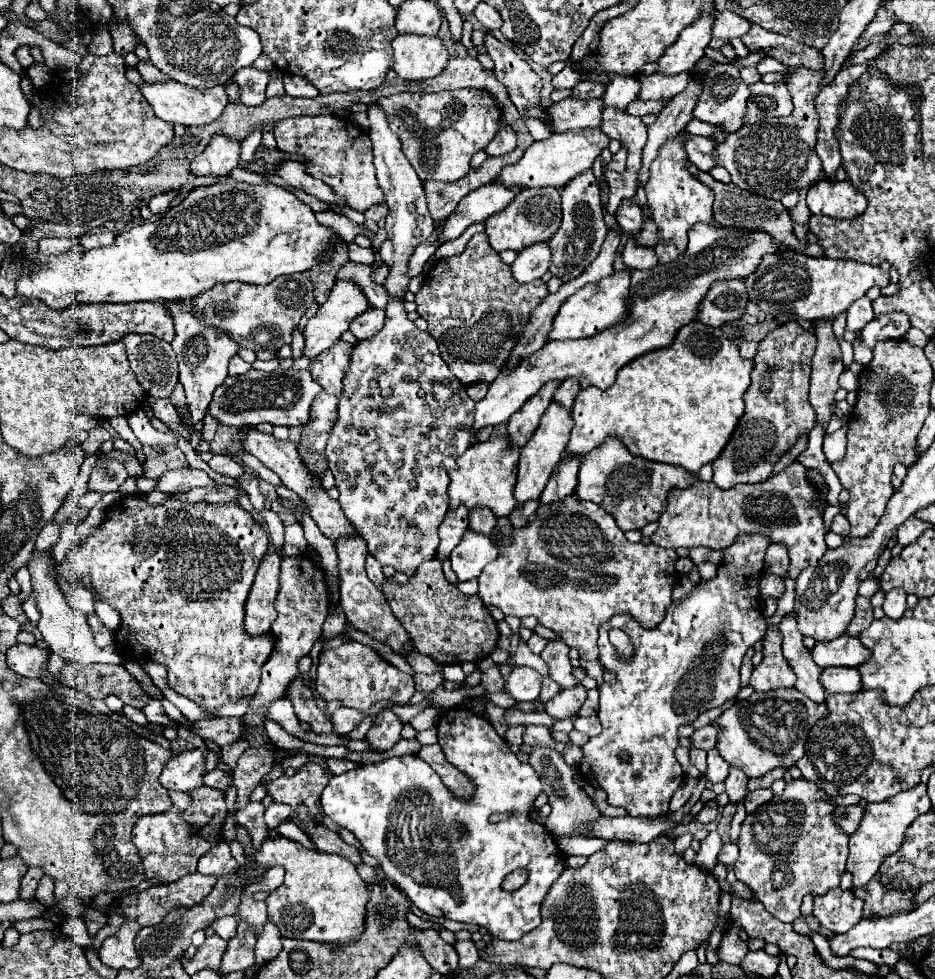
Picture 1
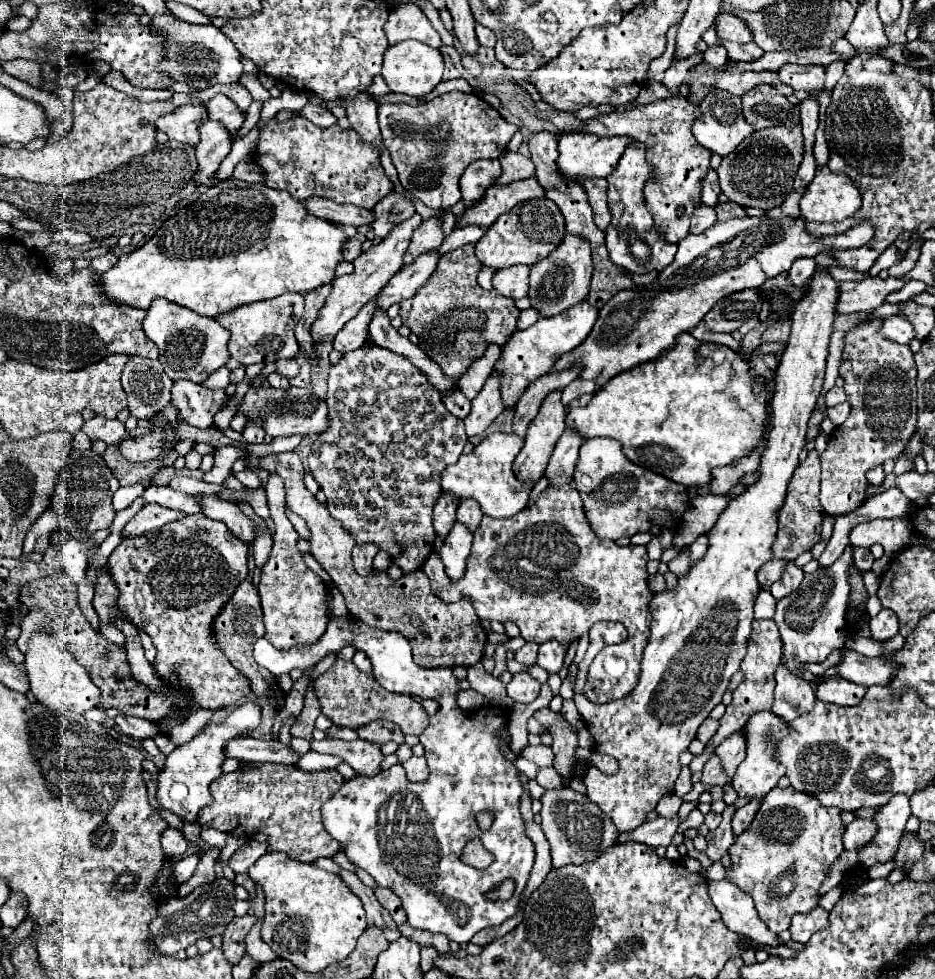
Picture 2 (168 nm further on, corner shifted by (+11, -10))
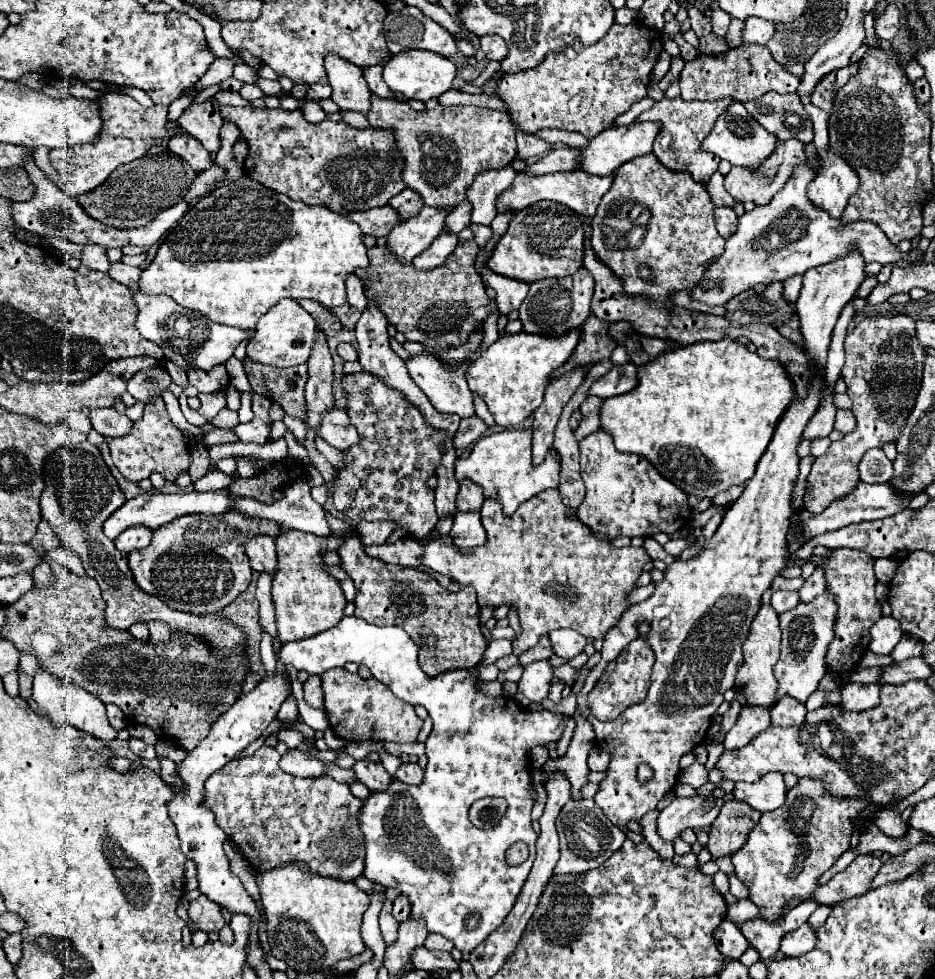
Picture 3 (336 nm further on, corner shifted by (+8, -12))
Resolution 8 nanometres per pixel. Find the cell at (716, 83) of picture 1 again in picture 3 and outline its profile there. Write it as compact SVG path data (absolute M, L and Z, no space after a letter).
M733 102L715 122L713 130L709 132L709 136L703 140L701 148L705 152L713 152L715 156L729 160L733 166L749 166L749 168L757 168L767 156L769 152L775 150L775 142L777 138L767 134L767 130L763 126L759 126L759 122L745 110L745 106L741 102Z

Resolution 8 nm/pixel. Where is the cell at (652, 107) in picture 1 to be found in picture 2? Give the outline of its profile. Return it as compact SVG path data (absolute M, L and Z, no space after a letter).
M680 94L656 100L644 106L636 106L628 112L612 112L586 120L586 128L580 132L598 136L632 136L646 146L646 160L654 166L654 180L646 186L646 206L654 216L658 234L672 244L678 244L688 236L690 214L700 204L700 178L704 170L710 170L710 150L696 144L692 136L692 122L700 116L700 106L682 98Z

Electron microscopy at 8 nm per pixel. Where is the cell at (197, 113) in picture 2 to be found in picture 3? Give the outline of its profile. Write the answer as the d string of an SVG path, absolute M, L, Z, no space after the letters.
M187 132L171 136L169 150L175 152L177 156L181 156L183 160L187 160L193 166L195 172L201 172L201 170L205 170L205 168L211 166L209 152L203 148L203 144L195 136L191 136Z

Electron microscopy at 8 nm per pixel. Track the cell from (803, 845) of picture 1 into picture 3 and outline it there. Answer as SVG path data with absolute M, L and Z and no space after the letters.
M799 780L791 790L787 790L787 800L781 808L773 812L765 812L759 824L751 830L747 842L733 854L733 866L737 878L749 888L749 900L761 908L761 914L767 922L777 924L785 910L789 910L791 900L811 898L819 886L819 878L825 870L829 870L835 860L849 848L853 818L871 804L869 800L835 800L835 796L827 796L823 792L823 784L819 780Z

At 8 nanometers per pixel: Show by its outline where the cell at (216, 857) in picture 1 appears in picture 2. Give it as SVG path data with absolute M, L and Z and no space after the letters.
M184 856L180 858L180 862L174 864L174 878L176 878L176 884L184 884L196 870L198 866L198 856Z

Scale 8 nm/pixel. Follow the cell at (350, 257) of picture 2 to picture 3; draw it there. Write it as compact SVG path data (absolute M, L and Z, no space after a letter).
M475 240L459 242L443 266L433 270L415 270L413 264L391 260L385 246L369 248L369 266L357 268L355 274L365 284L367 298L377 300L381 312L407 340L419 342L429 354L443 354L463 346L475 332L483 330L489 314L499 314L495 300L487 298L485 284L475 270L479 246Z

